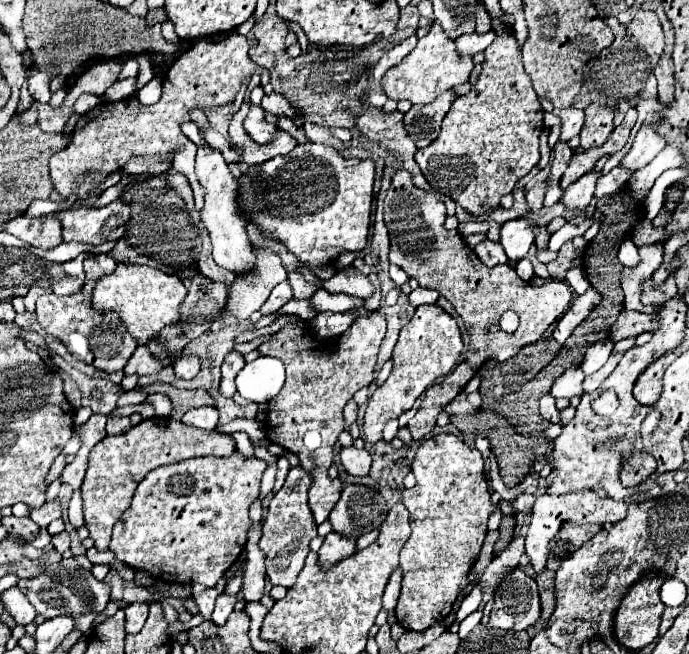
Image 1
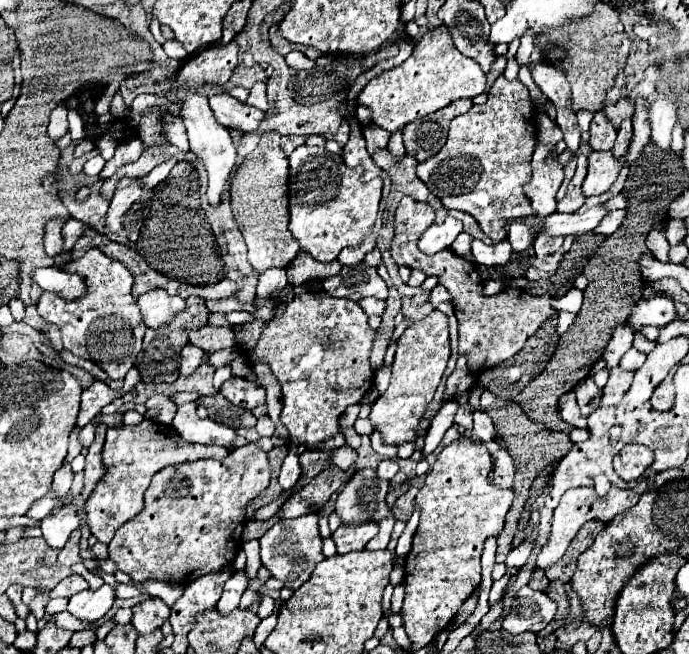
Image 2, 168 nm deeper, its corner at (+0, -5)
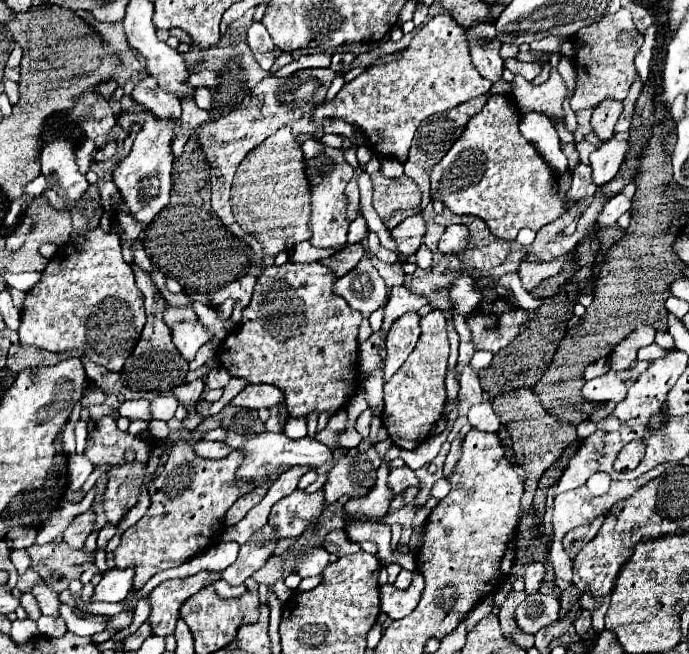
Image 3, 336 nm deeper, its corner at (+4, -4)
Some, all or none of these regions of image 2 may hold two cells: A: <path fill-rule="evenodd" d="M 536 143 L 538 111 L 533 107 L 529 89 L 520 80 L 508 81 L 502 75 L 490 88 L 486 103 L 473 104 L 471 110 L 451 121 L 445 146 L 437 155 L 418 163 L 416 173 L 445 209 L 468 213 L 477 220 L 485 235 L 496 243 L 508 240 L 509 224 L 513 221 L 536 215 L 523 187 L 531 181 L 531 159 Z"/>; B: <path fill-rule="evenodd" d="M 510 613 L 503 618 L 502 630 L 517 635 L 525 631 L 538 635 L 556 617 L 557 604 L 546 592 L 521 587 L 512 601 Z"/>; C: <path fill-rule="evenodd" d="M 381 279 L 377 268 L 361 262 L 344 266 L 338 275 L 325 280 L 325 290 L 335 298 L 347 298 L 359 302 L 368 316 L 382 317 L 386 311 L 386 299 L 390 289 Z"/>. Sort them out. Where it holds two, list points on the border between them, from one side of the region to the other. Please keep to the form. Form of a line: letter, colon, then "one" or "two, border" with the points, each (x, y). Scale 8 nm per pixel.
A: one
B: one
C: two, border (385, 300), (368, 296), (358, 301)

